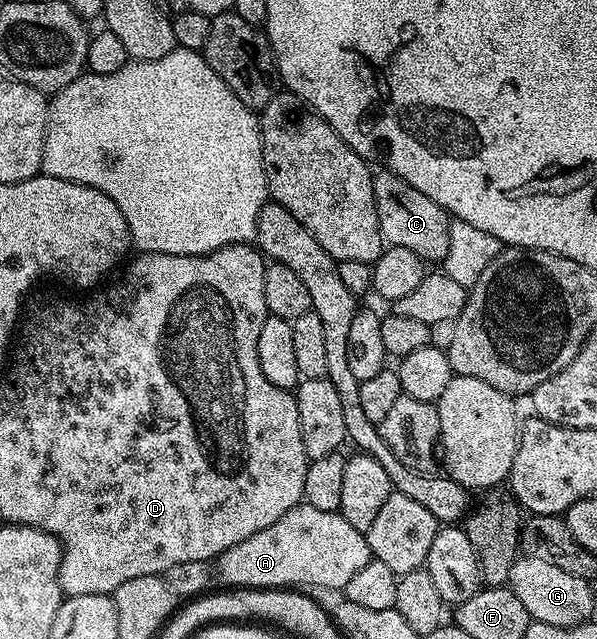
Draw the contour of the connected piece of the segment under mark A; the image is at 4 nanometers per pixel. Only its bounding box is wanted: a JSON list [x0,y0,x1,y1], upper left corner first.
[214,503,374,591]

